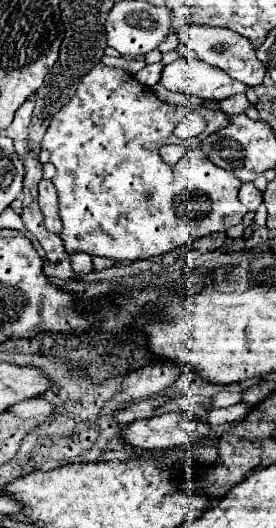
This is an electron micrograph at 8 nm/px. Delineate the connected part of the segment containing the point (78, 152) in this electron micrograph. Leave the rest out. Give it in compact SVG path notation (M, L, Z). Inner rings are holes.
M99 63L81 79L71 101L53 115L41 141L41 147L51 151L51 163L57 167L57 175L51 181L59 193L59 215L63 221L61 239L67 253L83 251L117 261L149 259L241 223L247 213L245 205L237 199L241 181L213 165L199 151L199 141L225 125L225 113L207 111L209 125L205 133L193 137L191 143L173 133L185 115L187 107L159 101L149 87L141 85L123 69ZM167 143L187 145L191 151L177 165L167 165L159 155L159 147Z

